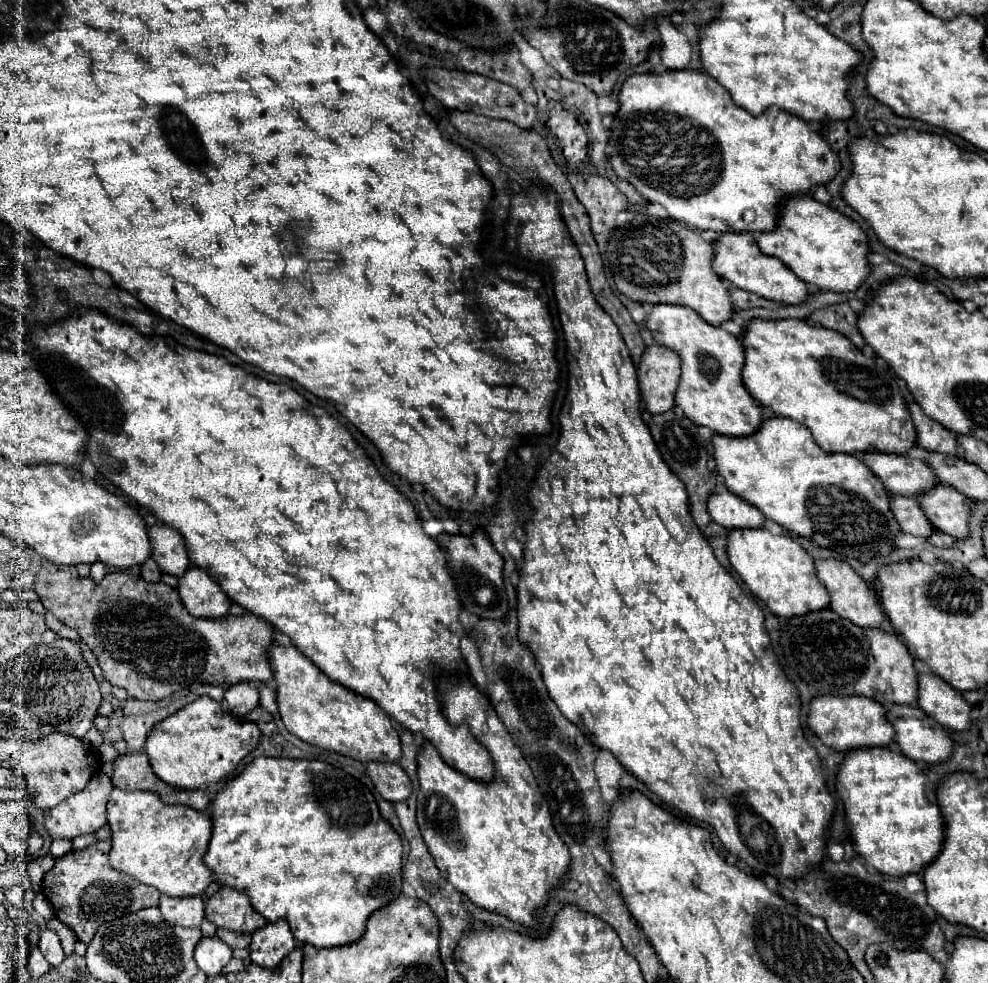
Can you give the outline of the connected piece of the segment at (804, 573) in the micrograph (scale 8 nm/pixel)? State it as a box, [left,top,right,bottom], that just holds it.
[728,528,828,618]

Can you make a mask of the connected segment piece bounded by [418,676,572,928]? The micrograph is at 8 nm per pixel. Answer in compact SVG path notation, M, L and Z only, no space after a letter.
M442 678L440 680L442 700L444 700L444 714L448 716L450 724L468 722L472 734L488 746L494 764L496 764L496 778L490 784L476 782L458 770L450 768L436 748L426 742L418 754L418 778L420 778L420 790L418 790L418 826L422 830L424 842L440 868L440 874L468 900L472 900L476 906L502 914L512 922L518 922L522 926L532 926L532 918L536 914L538 906L548 904L548 896L552 888L560 884L560 880L570 870L572 858L568 852L568 846L560 840L558 832L552 824L552 814L548 808L548 802L544 794L540 792L532 770L528 762L524 760L520 748L512 742L512 736L508 734L506 726L500 722L496 710L492 704L480 694L480 690L464 680L464 678Z

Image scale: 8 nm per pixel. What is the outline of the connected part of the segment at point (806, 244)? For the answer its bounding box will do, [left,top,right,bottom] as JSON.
[758,194,870,292]

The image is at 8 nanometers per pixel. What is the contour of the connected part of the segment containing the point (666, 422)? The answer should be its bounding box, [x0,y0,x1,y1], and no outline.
[644,410,716,530]

